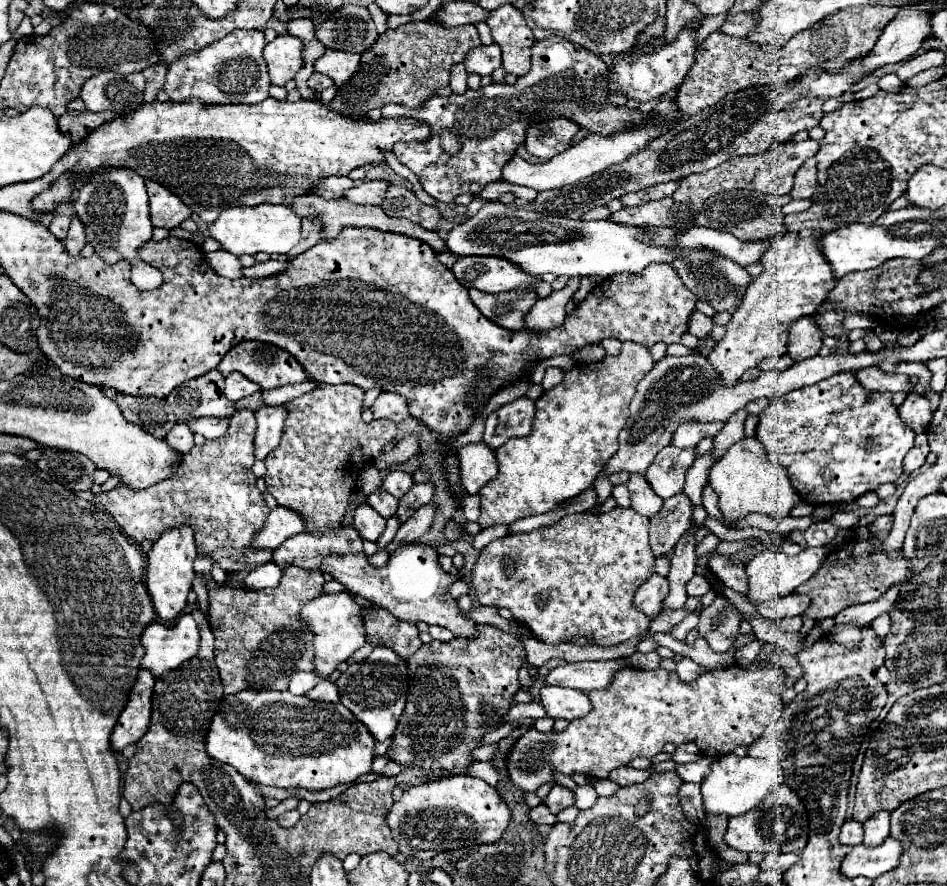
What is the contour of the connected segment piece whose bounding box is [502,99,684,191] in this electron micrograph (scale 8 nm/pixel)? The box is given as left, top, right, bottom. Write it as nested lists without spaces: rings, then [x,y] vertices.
[[[664,99],[654,107],[654,117],[650,117],[646,123],[636,125],[628,131],[620,131],[620,133],[612,133],[612,135],[590,133],[580,143],[572,145],[564,153],[554,155],[552,159],[548,159],[544,163],[528,163],[520,157],[512,157],[508,161],[508,165],[504,165],[504,169],[502,169],[502,181],[526,185],[526,187],[532,187],[536,191],[560,189],[564,185],[578,183],[580,179],[586,179],[586,177],[600,173],[600,171],[604,171],[616,163],[622,163],[624,159],[628,159],[628,155],[634,155],[636,151],[644,151],[644,147],[648,147],[648,143],[652,143],[652,139],[666,135],[676,123],[682,121],[682,117],[684,117],[684,113],[680,111],[676,99]]]

